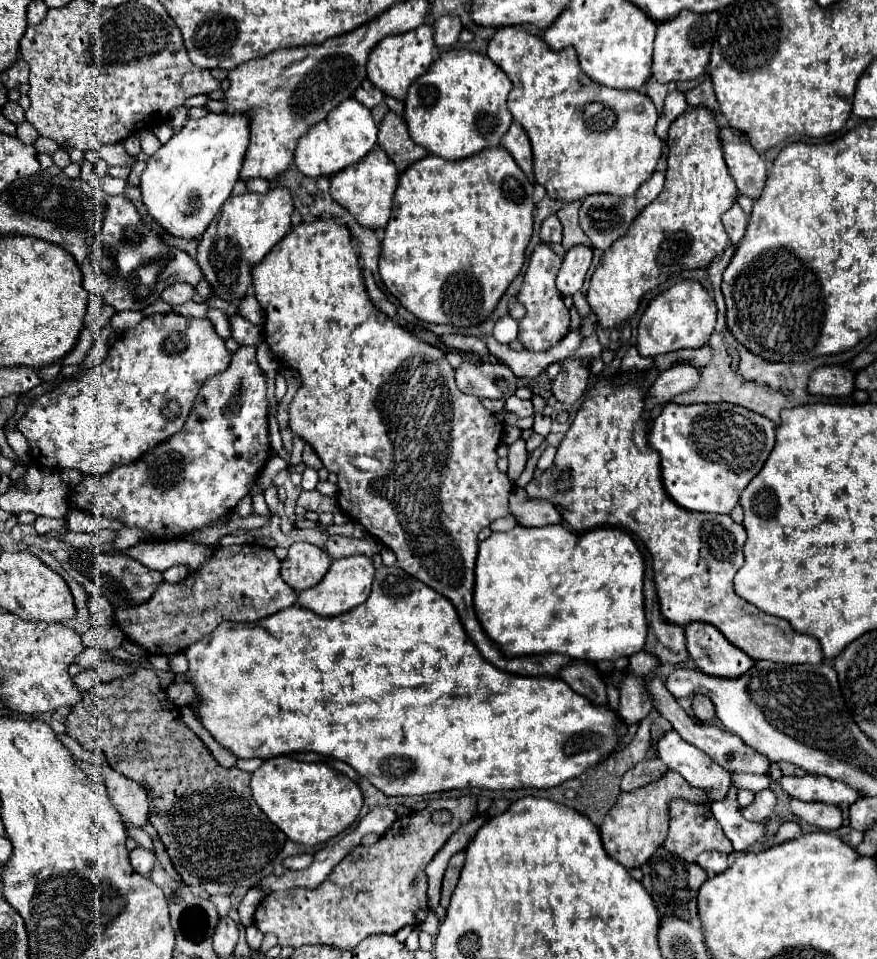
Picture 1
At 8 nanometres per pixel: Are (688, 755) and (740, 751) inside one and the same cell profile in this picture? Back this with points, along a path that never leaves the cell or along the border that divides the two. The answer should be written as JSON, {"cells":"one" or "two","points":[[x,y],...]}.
{"cells":"two","points":[[675,731],[685,741],[704,751],[712,759],[712,762],[718,763],[723,769],[732,773]]}

